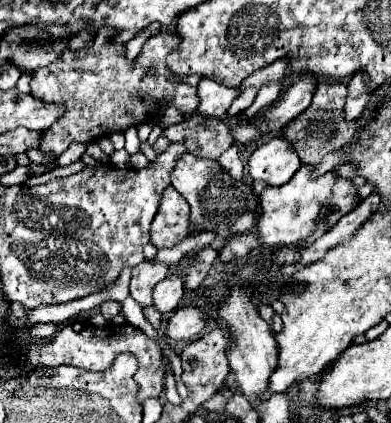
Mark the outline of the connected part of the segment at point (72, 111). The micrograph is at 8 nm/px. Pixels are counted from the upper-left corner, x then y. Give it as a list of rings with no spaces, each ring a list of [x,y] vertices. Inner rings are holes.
[[[105,27],[97,33],[93,45],[79,51],[65,51],[55,63],[49,63],[49,67],[39,67],[33,71],[31,95],[47,103],[65,105],[65,113],[43,133],[41,151],[61,155],[73,141],[87,143],[115,131],[123,133],[125,129],[157,113],[159,105],[165,101],[175,105],[183,115],[191,115],[197,109],[195,87],[167,81],[173,73],[167,69],[165,57],[177,47],[177,35],[161,31],[149,37],[141,55],[127,67],[125,45],[115,45],[107,39],[113,33],[113,29]]]

